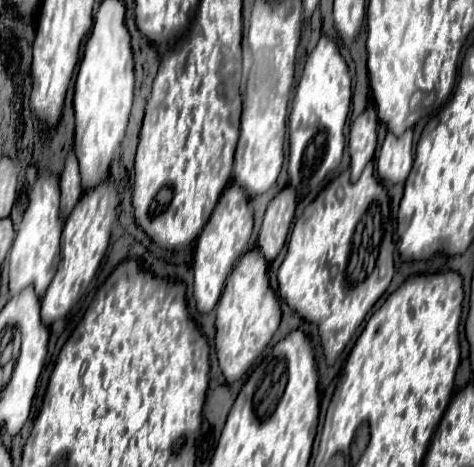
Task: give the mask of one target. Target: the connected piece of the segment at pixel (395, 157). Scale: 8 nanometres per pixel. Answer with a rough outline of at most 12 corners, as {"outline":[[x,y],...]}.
{"outline":[[413,131],[387,133],[377,171],[405,183],[413,167]]}

